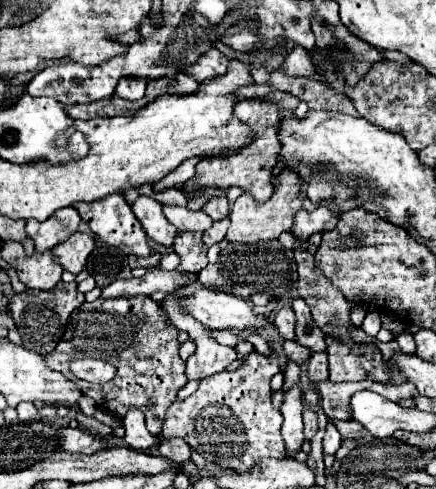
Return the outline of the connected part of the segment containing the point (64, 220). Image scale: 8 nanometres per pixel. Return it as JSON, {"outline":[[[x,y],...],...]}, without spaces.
{"outline":[[[62,208],[44,222],[28,220],[26,232],[34,240],[36,250],[46,252],[52,250],[56,244],[64,242],[66,238],[70,238],[78,230],[78,224],[80,224],[78,212],[74,212],[74,208]]]}

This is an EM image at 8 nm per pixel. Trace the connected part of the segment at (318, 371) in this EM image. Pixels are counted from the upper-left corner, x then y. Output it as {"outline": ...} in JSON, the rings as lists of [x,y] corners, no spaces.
{"outline":[[[326,352],[312,354],[312,358],[308,360],[308,378],[314,384],[328,380],[328,356],[326,356]]]}

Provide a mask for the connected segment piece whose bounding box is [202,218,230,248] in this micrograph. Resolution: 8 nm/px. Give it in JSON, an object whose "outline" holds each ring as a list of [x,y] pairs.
{"outline":[[[224,218],[224,220],[220,220],[220,222],[214,222],[214,226],[208,230],[208,232],[204,232],[204,244],[210,248],[210,246],[214,246],[214,244],[220,244],[222,240],[224,240],[224,236],[226,236],[226,230],[228,230],[228,226],[230,226],[230,220],[228,218]]]}

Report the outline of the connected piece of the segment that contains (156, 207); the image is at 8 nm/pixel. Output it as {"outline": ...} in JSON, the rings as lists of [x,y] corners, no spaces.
{"outline":[[[139,196],[132,205],[132,211],[144,232],[158,244],[170,248],[176,238],[176,228],[164,218],[162,204],[152,197]]]}

